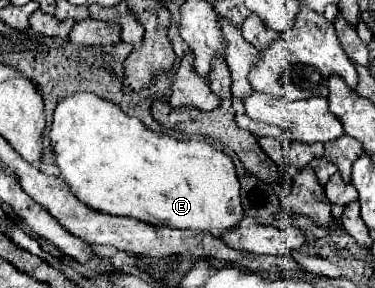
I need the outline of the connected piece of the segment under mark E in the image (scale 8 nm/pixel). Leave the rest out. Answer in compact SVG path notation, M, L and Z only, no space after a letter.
M78 91L64 97L54 109L48 137L64 183L90 209L140 217L152 225L208 231L226 245L256 255L286 255L305 244L304 233L296 227L282 230L240 223L240 183L226 153L206 141L178 141L150 131L142 121L94 93Z

